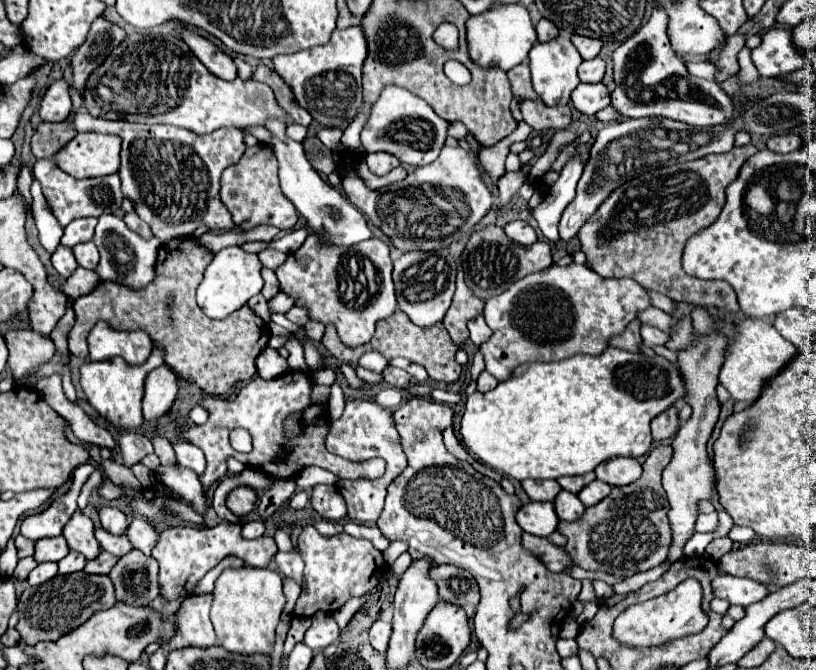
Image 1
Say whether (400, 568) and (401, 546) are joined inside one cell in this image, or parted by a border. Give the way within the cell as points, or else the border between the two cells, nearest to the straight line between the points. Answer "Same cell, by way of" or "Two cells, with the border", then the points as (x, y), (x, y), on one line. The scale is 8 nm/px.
Two cells, with the border (386, 567), (390, 567), (403, 553), (408, 552)

